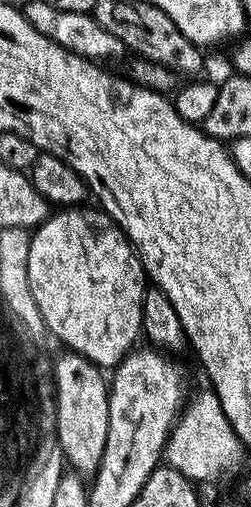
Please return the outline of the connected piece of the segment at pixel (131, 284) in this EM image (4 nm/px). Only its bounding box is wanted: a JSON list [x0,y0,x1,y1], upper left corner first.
[28,209,146,369]

